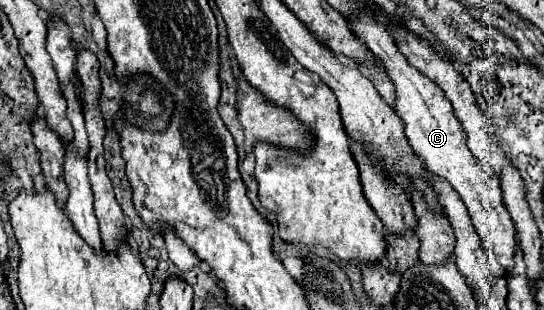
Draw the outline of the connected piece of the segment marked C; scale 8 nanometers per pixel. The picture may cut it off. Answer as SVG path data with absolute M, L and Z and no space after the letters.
M357 20L357 24L351 24L355 36L365 42L365 46L385 64L391 80L397 88L397 116L405 124L405 134L409 138L409 144L417 158L423 160L425 168L447 180L451 188L461 196L469 210L469 218L483 240L487 248L493 250L497 262L503 266L505 274L513 270L513 254L515 254L515 232L513 222L509 220L509 214L505 212L503 200L501 200L501 188L499 180L487 172L481 170L477 158L465 148L465 134L461 132L461 124L457 124L457 118L453 118L451 104L441 96L441 90L423 76L417 68L409 66L405 56L397 52L397 46L393 44L393 36L381 24L373 24L373 20Z

